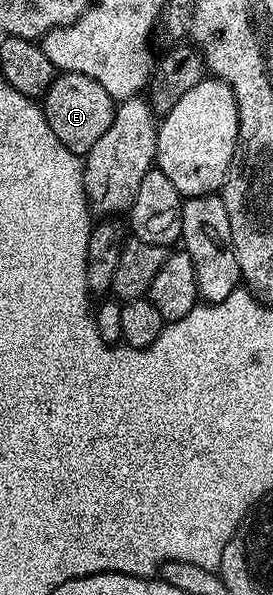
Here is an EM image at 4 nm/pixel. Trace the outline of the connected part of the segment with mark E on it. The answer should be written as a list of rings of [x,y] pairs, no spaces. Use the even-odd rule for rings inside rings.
[[[58,72],[45,92],[43,108],[51,131],[55,131],[55,139],[59,139],[59,143],[73,153],[84,155],[91,151],[91,147],[95,147],[95,143],[99,143],[107,127],[111,127],[115,102],[111,95],[107,95],[107,91],[103,91],[103,87],[99,87],[99,83],[95,83],[95,79],[78,73]]]

